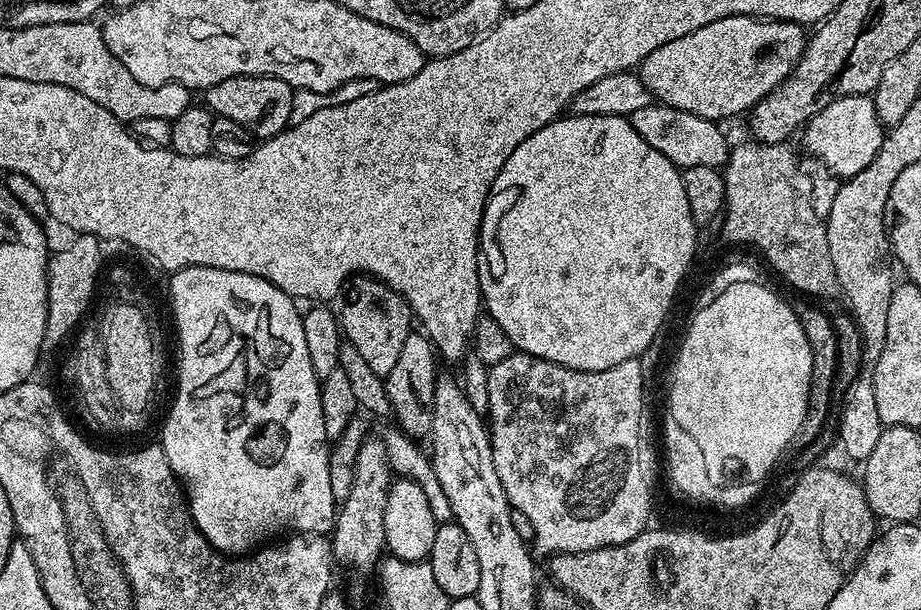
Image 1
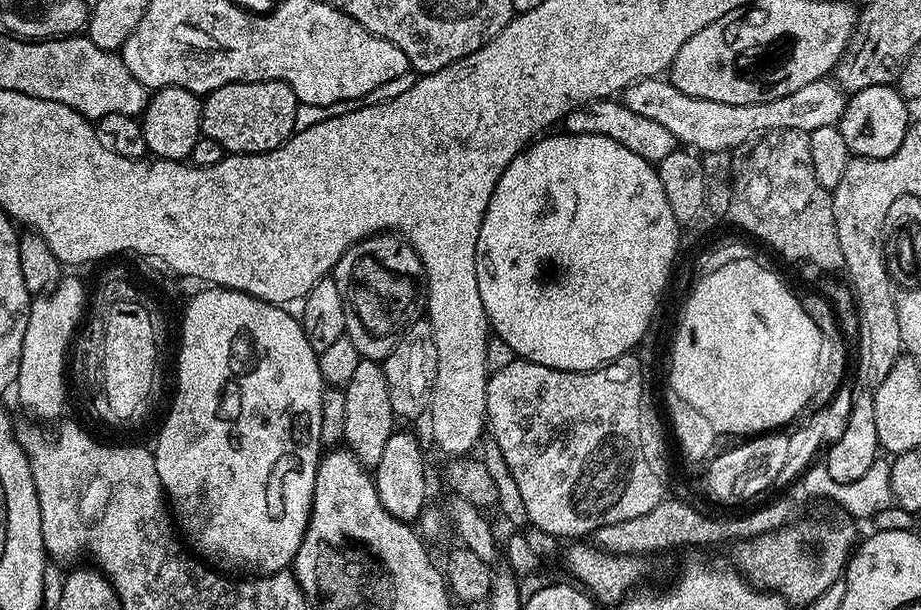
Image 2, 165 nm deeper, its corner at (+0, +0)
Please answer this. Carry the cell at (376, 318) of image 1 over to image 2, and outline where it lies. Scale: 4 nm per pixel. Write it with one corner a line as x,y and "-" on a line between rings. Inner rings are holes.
387,231
378,236
368,236
365,240
359,240
350,250
346,250
346,254
336,264
334,279
349,311
346,335
354,342
361,357
383,361
396,349
396,345
404,339
412,325
425,315
426,281
422,258
412,243
395,232

